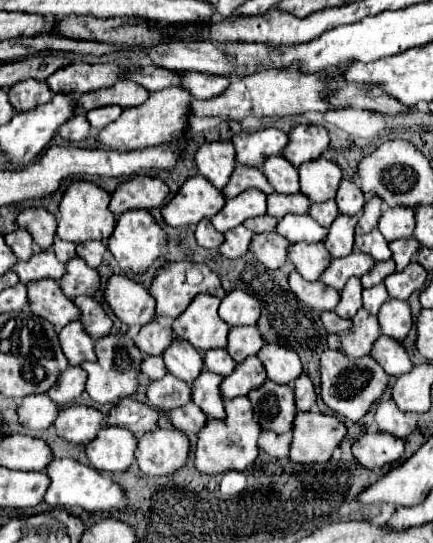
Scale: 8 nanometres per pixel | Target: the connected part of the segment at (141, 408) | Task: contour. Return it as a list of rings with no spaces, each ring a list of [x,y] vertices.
[[[123,398],[119,402],[119,406],[115,406],[109,412],[107,422],[111,426],[127,428],[139,438],[141,434],[155,430],[155,426],[159,424],[159,412],[143,402],[133,400],[133,398]]]

